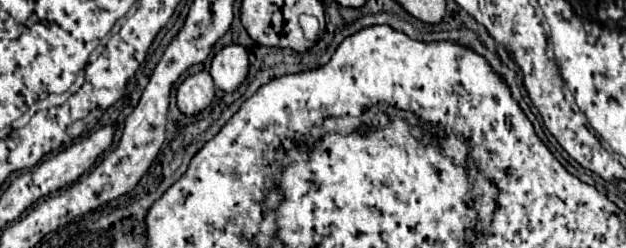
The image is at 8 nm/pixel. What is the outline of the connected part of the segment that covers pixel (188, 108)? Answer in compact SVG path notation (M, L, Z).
M207 71L189 75L177 87L177 107L185 115L199 113L213 101L213 97L215 97L215 83Z

